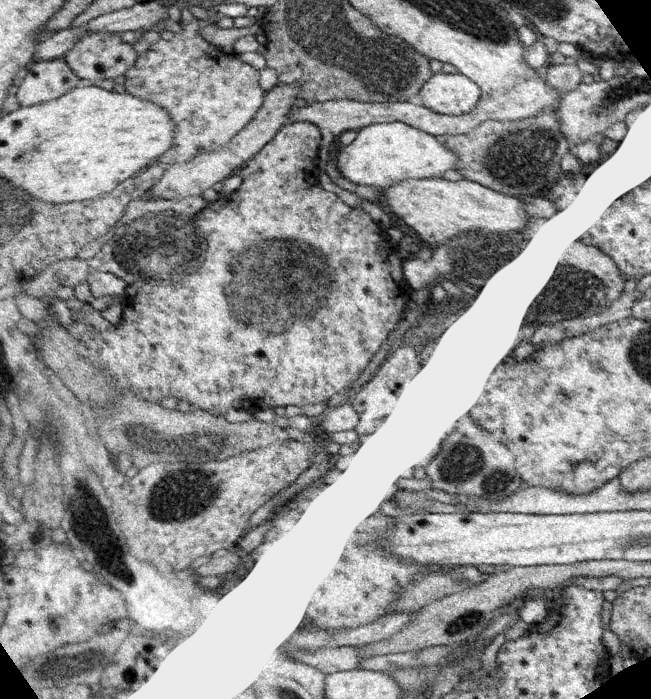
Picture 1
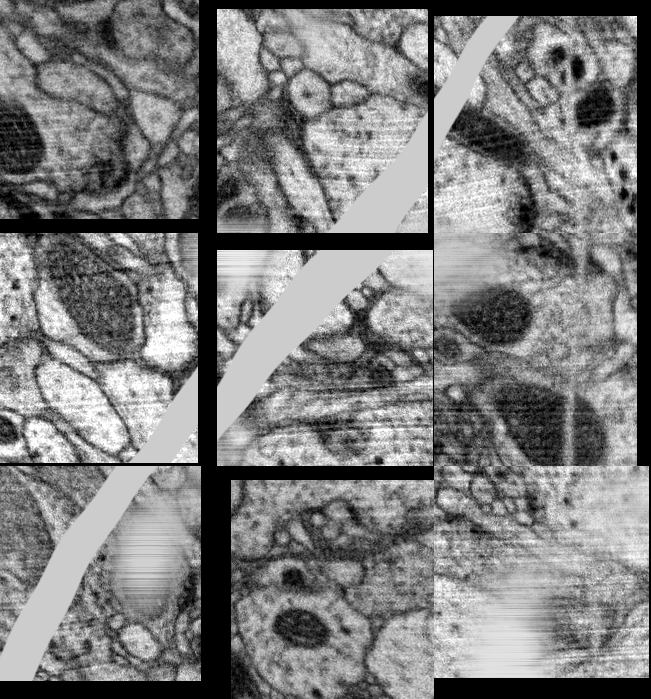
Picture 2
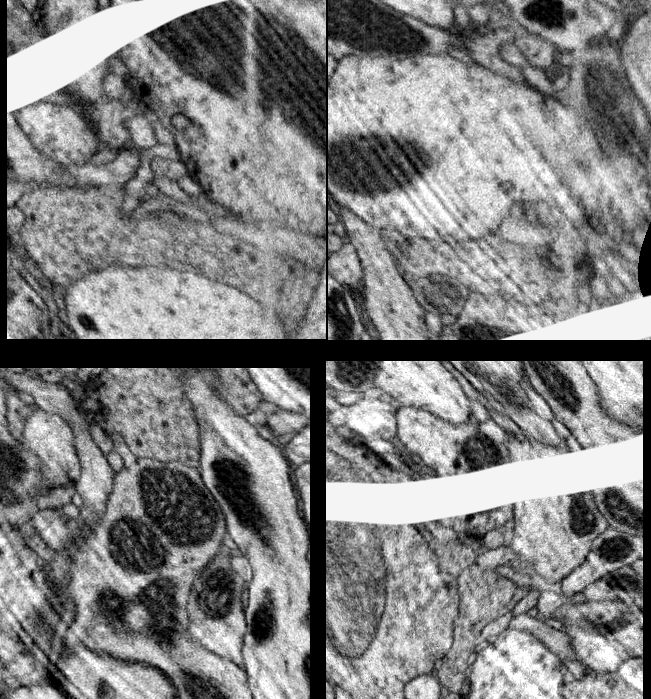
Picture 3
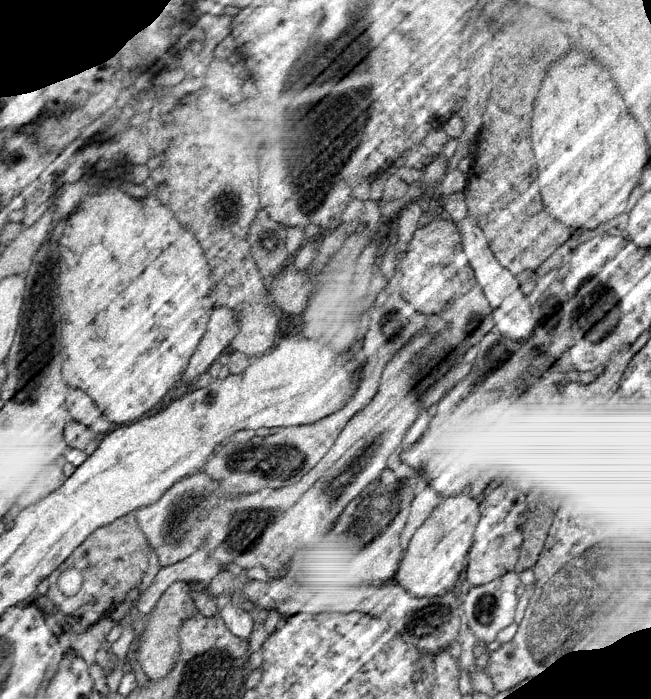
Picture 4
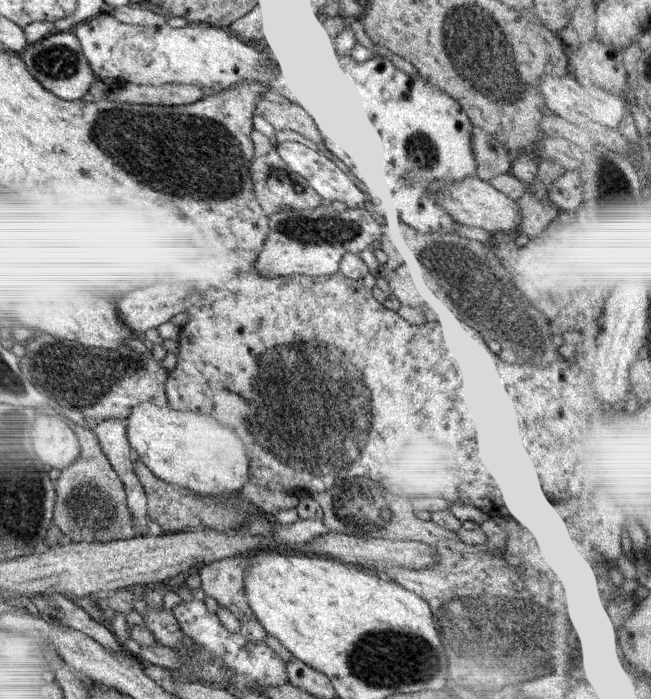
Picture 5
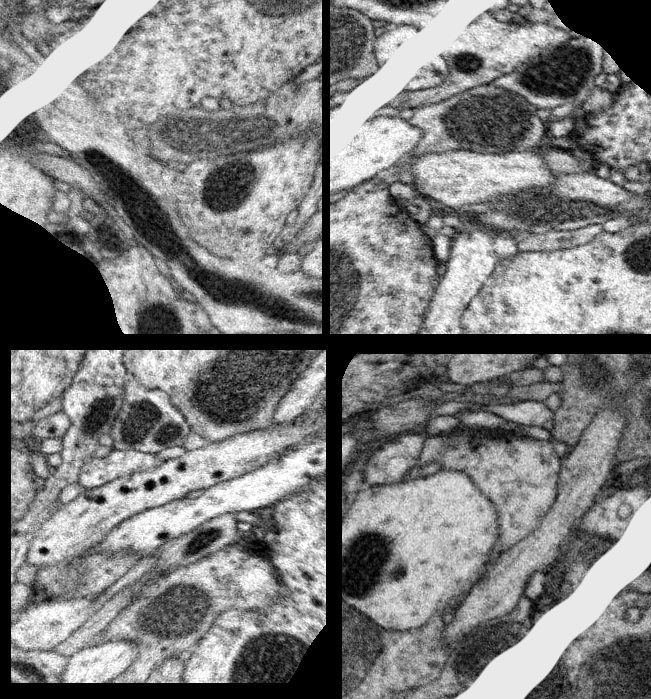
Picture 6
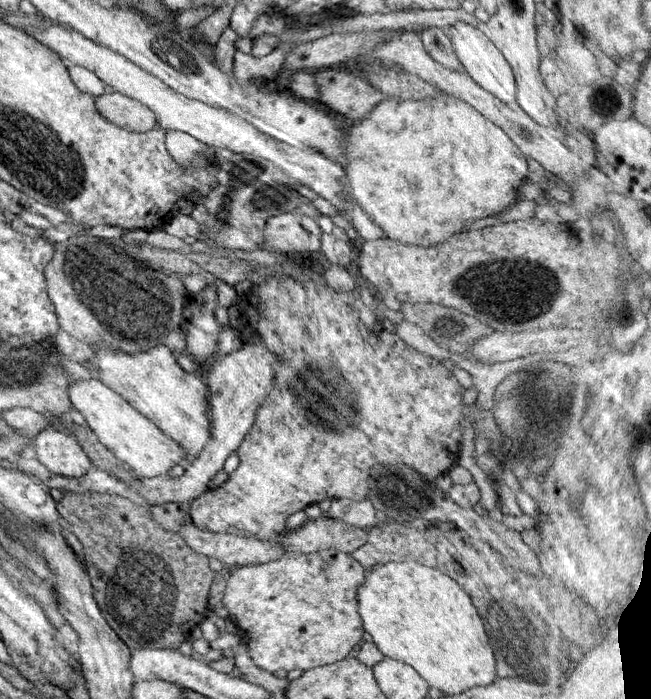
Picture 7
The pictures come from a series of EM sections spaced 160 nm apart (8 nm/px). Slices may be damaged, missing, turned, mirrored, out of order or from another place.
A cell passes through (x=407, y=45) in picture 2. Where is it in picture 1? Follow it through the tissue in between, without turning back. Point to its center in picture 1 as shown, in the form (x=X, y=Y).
(x=356, y=691)

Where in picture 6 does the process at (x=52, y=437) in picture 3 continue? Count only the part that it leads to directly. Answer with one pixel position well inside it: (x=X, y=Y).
(x=318, y=372)

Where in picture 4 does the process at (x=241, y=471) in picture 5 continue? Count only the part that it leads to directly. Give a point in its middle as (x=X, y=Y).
(x=431, y=564)

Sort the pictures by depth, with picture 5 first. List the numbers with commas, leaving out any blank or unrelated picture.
5, 6, 1, 7, 2, 4, 3

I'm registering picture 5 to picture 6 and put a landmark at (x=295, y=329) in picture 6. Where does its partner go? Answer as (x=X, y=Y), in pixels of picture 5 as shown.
(x=610, y=140)

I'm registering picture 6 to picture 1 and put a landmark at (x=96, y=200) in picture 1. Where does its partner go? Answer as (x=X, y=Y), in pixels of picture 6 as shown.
(x=423, y=625)

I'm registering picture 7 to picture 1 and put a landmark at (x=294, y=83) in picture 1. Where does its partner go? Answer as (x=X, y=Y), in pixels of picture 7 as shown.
(x=196, y=561)

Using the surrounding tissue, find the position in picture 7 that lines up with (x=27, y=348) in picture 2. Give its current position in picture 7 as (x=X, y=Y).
(x=49, y=356)

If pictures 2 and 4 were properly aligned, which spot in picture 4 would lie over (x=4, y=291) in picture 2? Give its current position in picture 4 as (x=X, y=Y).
(x=351, y=641)

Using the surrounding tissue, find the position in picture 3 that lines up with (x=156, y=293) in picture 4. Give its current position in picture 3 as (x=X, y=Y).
(x=412, y=175)

